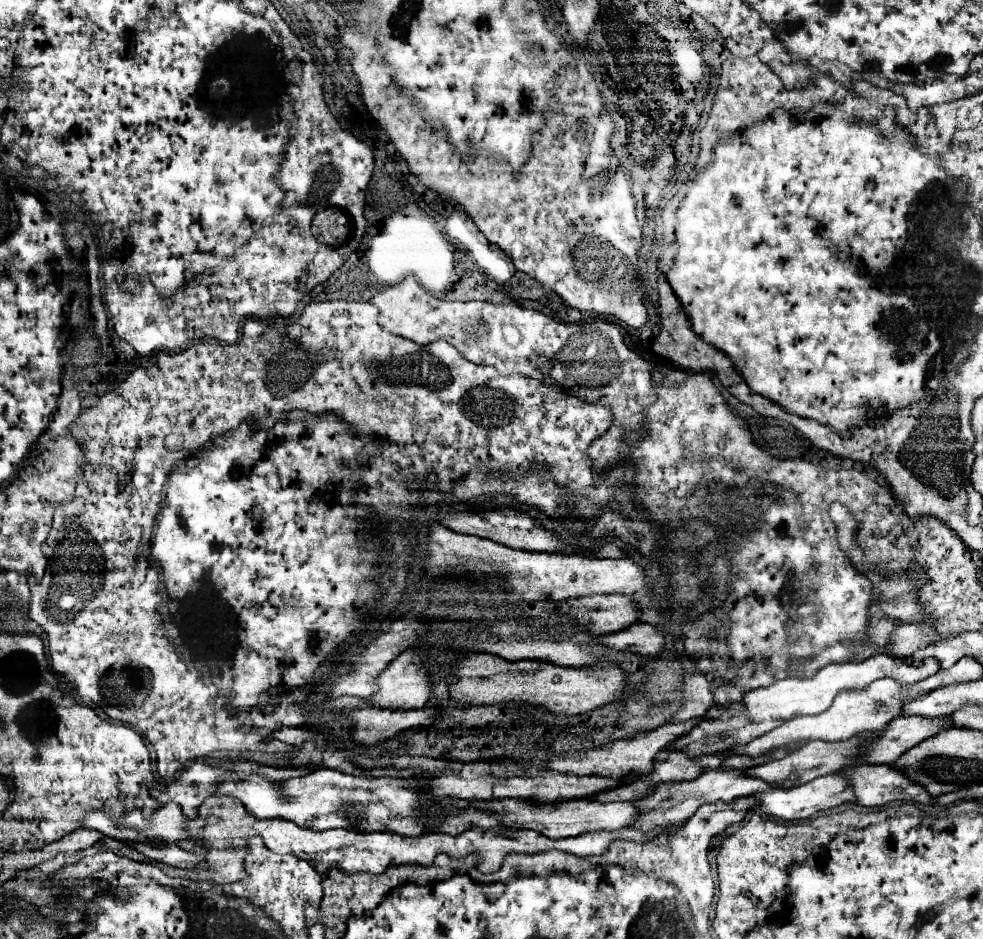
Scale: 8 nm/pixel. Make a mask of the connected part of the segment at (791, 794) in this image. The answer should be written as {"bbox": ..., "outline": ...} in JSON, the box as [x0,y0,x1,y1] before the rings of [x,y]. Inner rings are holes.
{"bbox":[756,774,856,820],"outline":[[[828,774],[816,780],[810,780],[808,784],[800,784],[794,786],[790,790],[772,790],[772,792],[760,792],[756,794],[758,798],[758,810],[768,814],[768,816],[778,816],[782,820],[804,820],[810,818],[814,812],[822,812],[822,810],[830,810],[836,808],[840,804],[856,804],[856,796],[852,796],[852,788],[848,788],[848,784],[844,784],[844,780],[840,780],[840,776],[836,774]]]}

